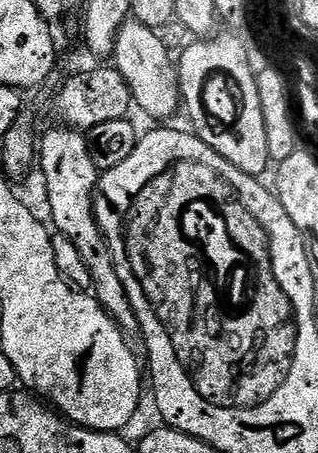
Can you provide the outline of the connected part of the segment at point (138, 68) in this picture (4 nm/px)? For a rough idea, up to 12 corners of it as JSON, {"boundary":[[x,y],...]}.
{"boundary":[[129,19],[110,57],[135,108],[164,123],[182,109],[161,34]]}

